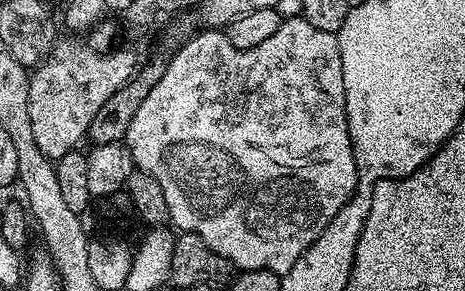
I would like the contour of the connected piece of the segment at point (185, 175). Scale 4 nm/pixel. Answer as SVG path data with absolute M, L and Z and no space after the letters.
M301 16L287 17L283 20L282 26L276 31L276 35L271 35L269 39L264 39L264 43L260 43L256 47L248 47L247 49L237 49L232 47L232 43L226 38L225 32L222 31L201 31L189 38L185 43L179 46L177 53L174 55L164 77L160 79L152 87L148 97L140 105L139 111L132 118L131 126L124 138L124 144L129 152L131 162L141 172L148 174L152 179L156 179L156 183L160 183L160 191L164 191L164 203L168 203L168 211L170 212L170 221L175 230L183 233L195 233L200 235L200 239L204 239L204 243L208 243L208 247L212 247L212 251L216 251L216 255L224 255L224 259L228 259L235 270L243 269L267 269L279 275L285 275L292 267L292 263L296 263L296 259L300 259L300 255L304 255L304 251L308 251L308 247L312 247L312 243L316 243L318 236L324 231L324 227L328 227L328 223L332 223L332 215L336 215L336 211L340 211L340 207L344 207L344 203L348 203L348 199L353 195L354 188L358 186L358 172L356 171L356 161L354 159L354 144L350 139L348 131L348 121L346 119L346 100L344 99L344 71L340 63L340 47L338 46L338 38L335 34L328 31L316 31L316 27L312 27L312 23L308 23Z

